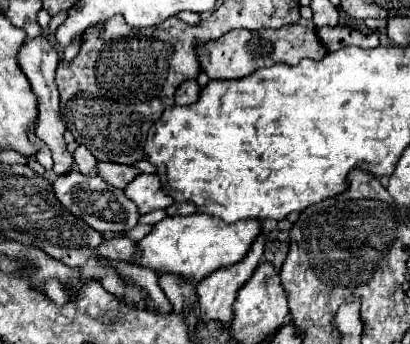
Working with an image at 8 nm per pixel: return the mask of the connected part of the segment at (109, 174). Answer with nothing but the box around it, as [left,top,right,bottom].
[98,163,140,189]

